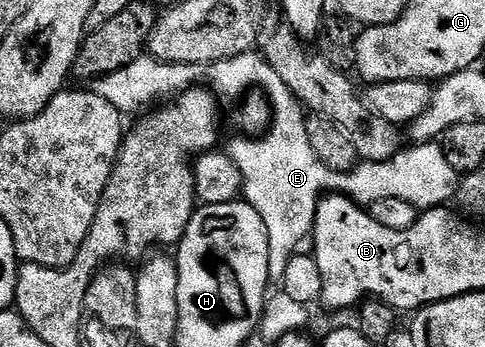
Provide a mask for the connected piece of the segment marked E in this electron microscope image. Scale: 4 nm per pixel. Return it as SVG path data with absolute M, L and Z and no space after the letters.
M251 52L238 55L232 59L225 59L222 62L214 62L208 66L206 78L209 89L213 91L219 99L238 98L241 99L247 92L257 88L265 93L270 99L272 107L272 121L269 130L261 136L241 136L228 148L228 155L236 163L242 173L242 191L245 201L250 203L256 212L260 212L260 220L268 228L268 272L270 273L271 283L285 283L286 273L290 267L290 261L296 256L298 245L302 241L311 237L314 229L314 217L318 201L324 197L327 191L331 193L343 193L347 197L359 204L368 206L374 205L384 199L408 200L419 210L437 209L443 207L457 195L460 185L460 176L455 172L447 160L441 143L437 141L417 143L398 152L397 156L388 161L367 162L361 161L353 169L348 171L330 170L316 156L312 150L312 144L308 144L308 132L305 124L308 117L303 103L276 76L276 72L266 62L261 53Z

